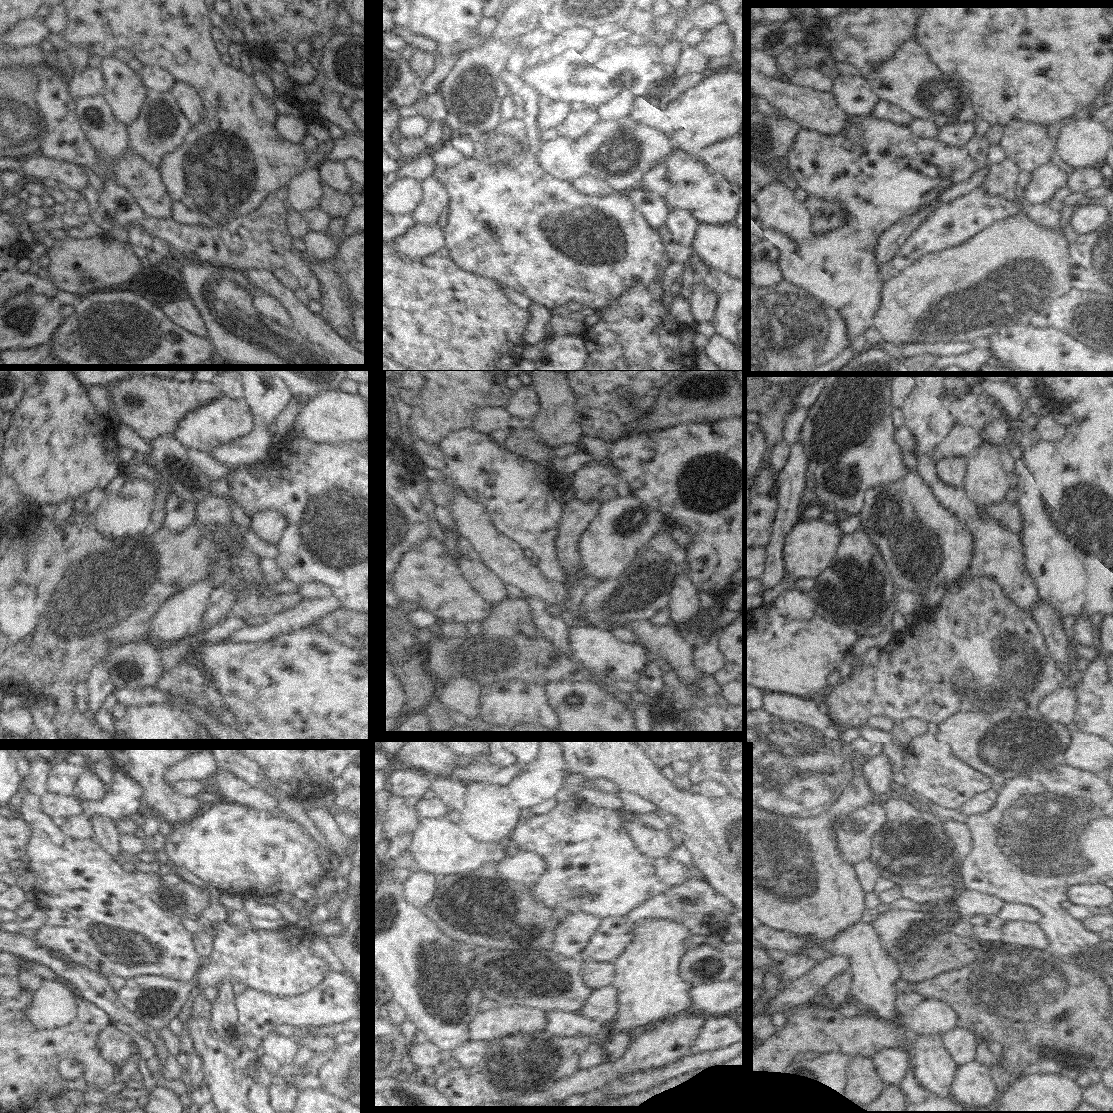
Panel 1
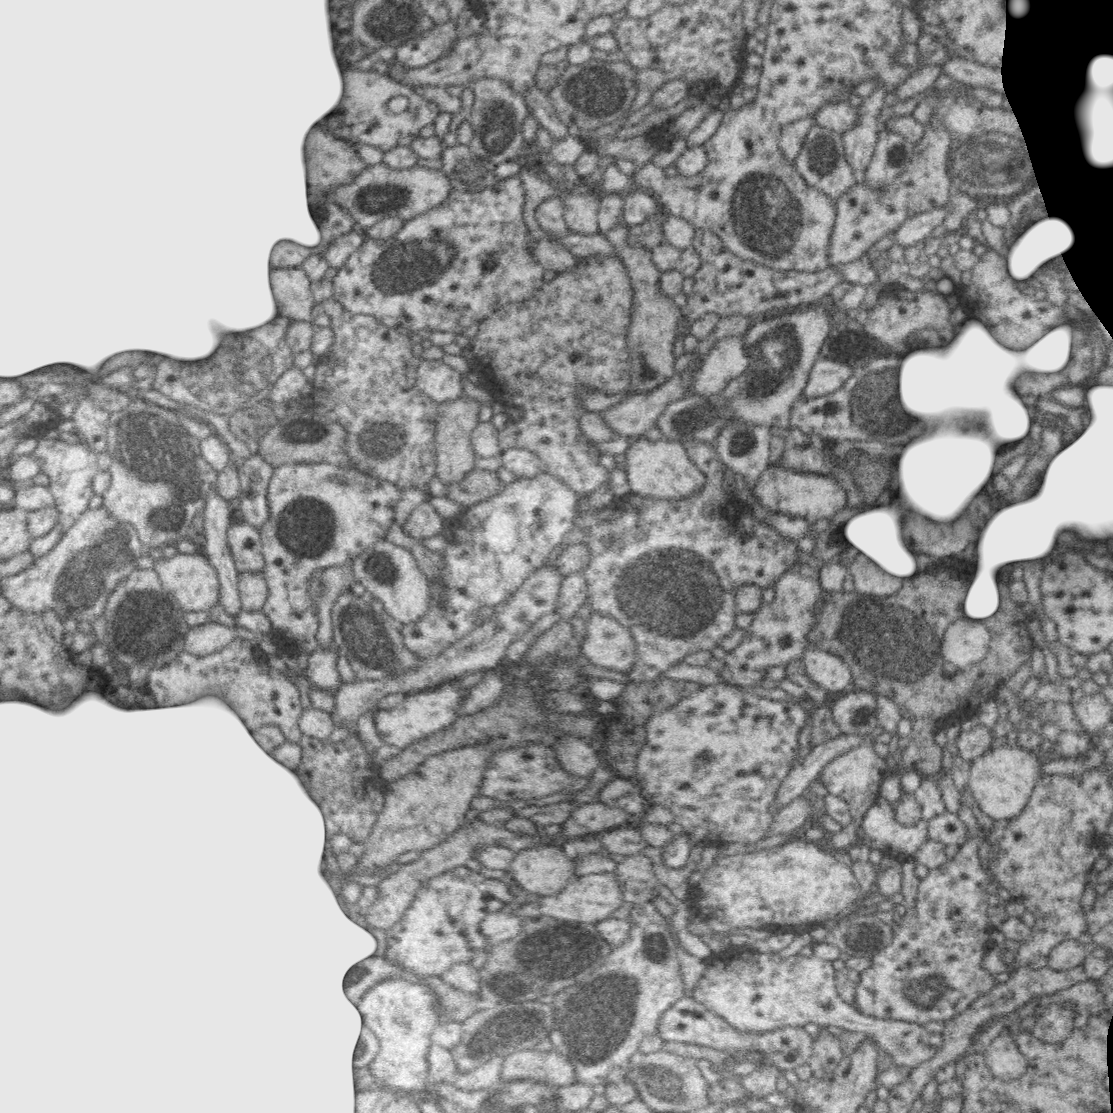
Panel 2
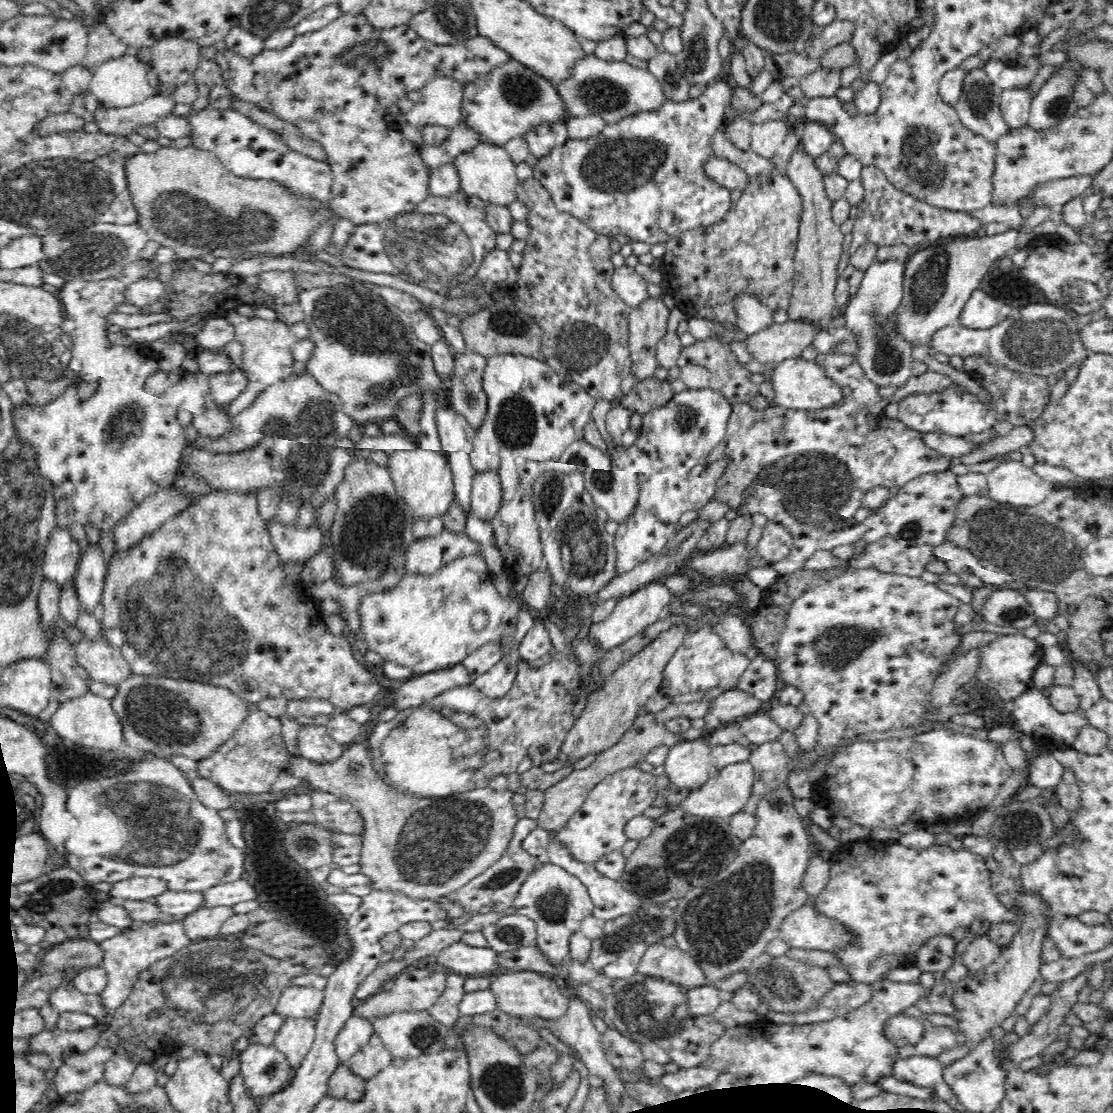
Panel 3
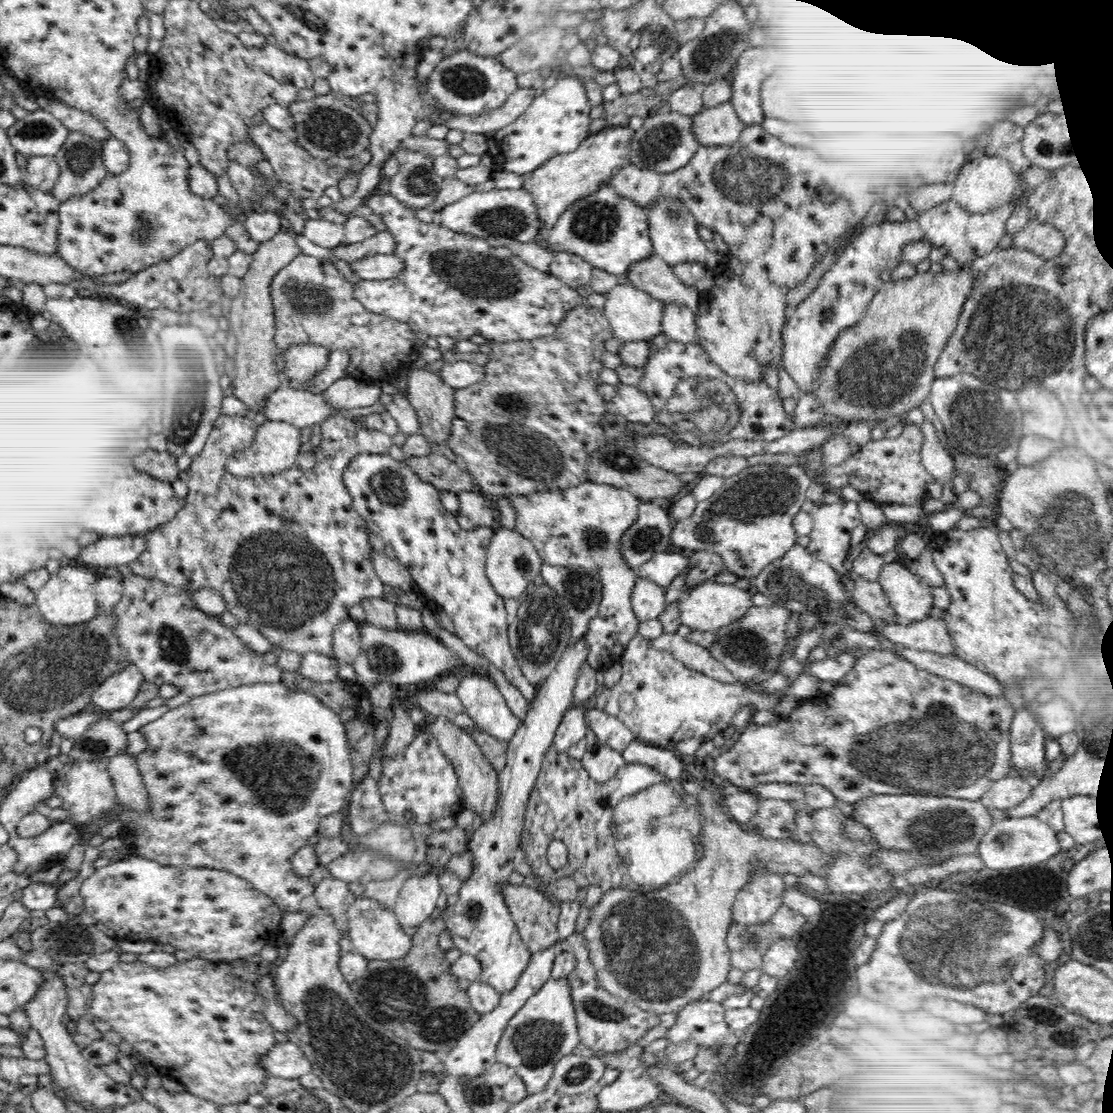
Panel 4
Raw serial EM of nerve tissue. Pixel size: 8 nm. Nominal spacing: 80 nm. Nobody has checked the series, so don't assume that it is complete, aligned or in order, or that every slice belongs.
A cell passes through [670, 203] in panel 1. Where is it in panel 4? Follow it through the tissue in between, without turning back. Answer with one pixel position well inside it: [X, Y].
[609, 232]

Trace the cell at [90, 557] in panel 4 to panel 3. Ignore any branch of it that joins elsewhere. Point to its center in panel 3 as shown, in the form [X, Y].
[954, 447]

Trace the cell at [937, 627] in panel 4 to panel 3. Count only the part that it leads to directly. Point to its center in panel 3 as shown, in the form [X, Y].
[309, 452]

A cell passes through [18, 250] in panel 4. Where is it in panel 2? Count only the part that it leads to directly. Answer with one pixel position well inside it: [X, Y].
[916, 229]

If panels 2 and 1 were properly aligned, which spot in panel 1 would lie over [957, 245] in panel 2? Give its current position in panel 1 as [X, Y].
[36, 199]

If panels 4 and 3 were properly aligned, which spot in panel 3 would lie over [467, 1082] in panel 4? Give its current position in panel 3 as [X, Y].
[621, 932]

